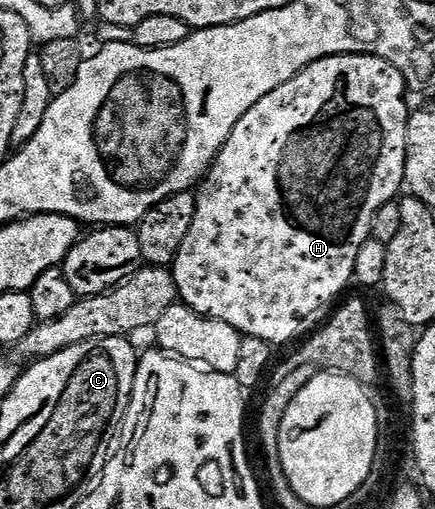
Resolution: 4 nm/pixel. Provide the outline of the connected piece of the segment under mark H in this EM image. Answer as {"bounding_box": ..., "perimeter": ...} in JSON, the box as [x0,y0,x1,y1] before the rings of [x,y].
{"bounding_box":[171,54,411,344],"perimeter":[[[336,54],[330,58],[320,58],[317,62],[312,62],[306,70],[300,70],[298,74],[291,80],[287,80],[282,86],[276,86],[275,89],[267,96],[263,96],[263,100],[259,100],[259,104],[251,107],[239,120],[239,124],[235,124],[235,128],[231,132],[231,136],[223,144],[223,148],[217,153],[217,159],[214,160],[209,168],[208,174],[201,179],[195,190],[197,203],[195,204],[195,216],[191,220],[191,228],[187,232],[187,236],[183,236],[183,244],[179,248],[177,255],[173,260],[171,273],[175,284],[177,285],[177,297],[184,305],[191,307],[196,314],[203,315],[204,318],[214,318],[215,320],[223,320],[223,324],[231,324],[231,328],[235,328],[243,336],[250,338],[262,338],[270,344],[278,344],[277,342],[289,342],[297,334],[297,329],[301,326],[304,318],[309,318],[316,312],[320,306],[325,306],[332,300],[336,294],[341,294],[345,290],[345,285],[354,281],[353,269],[355,268],[356,257],[359,254],[360,246],[371,238],[373,228],[373,217],[379,208],[383,208],[383,204],[394,201],[402,193],[403,183],[405,180],[405,128],[409,123],[411,106],[405,103],[405,93],[407,87],[405,77],[395,68],[391,68],[391,64],[387,64],[387,60],[376,58],[370,54]]]}

